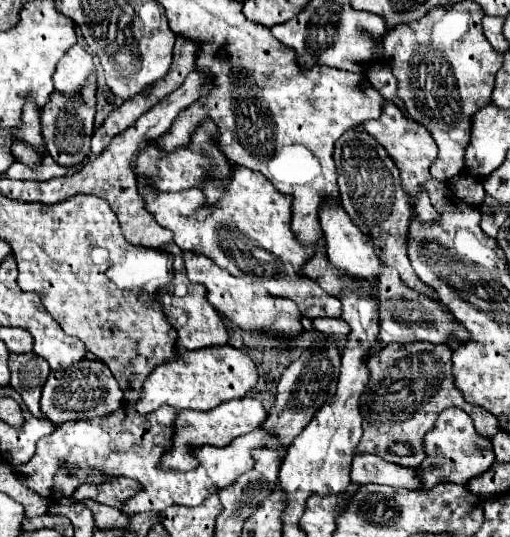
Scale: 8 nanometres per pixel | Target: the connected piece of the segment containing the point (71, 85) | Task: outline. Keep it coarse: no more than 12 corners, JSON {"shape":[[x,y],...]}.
{"shape":[[72,46],[56,66],[54,88],[64,98],[80,98],[92,56]]}

